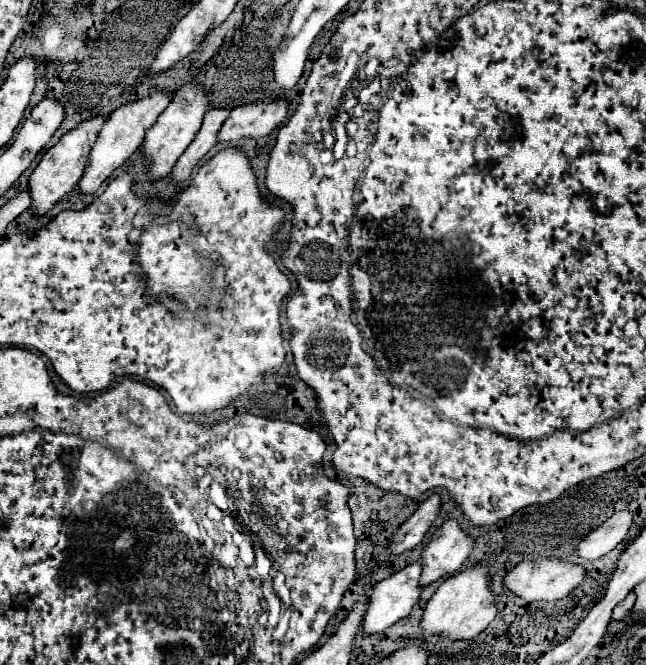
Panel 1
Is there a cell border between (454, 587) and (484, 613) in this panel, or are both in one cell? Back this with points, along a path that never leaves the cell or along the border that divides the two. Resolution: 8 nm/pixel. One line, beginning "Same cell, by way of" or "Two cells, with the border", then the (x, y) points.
Same cell, by way of (467, 600)

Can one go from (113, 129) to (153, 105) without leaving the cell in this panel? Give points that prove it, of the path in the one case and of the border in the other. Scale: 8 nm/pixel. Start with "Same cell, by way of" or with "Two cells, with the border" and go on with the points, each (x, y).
Same cell, by way of (134, 119)

